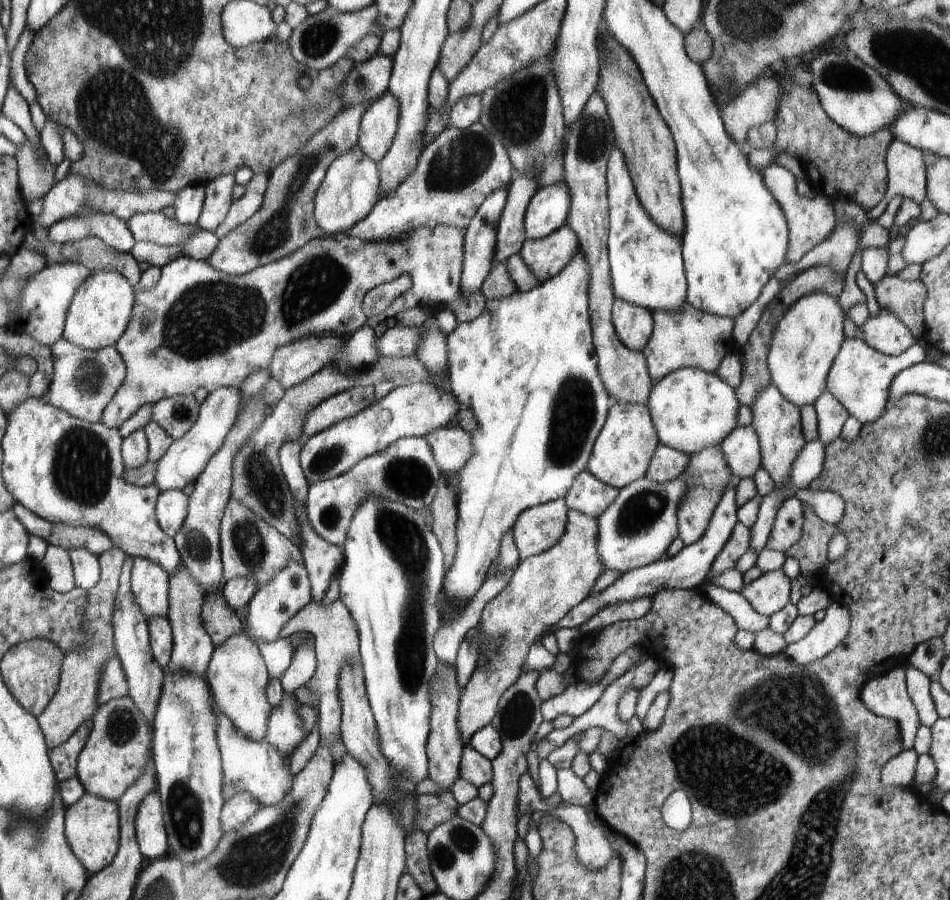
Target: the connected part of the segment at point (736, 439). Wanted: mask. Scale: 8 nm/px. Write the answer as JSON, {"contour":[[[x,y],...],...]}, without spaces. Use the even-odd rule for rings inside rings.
{"contour":[[[754,426],[736,427],[720,444],[724,460],[736,480],[754,478],[762,460]]]}

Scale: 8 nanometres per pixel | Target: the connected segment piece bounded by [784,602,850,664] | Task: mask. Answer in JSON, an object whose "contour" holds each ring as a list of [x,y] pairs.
{"contour":[[[836,602],[825,610],[824,618],[804,638],[787,644],[784,652],[798,664],[810,664],[824,658],[846,638],[850,630],[850,612]]]}

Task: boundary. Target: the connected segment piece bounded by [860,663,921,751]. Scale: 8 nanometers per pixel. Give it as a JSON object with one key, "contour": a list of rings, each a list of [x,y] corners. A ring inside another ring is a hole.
{"contour":[[[906,663],[887,673],[870,678],[862,687],[861,700],[879,717],[892,718],[899,724],[902,750],[913,748],[916,731],[921,726],[914,702],[905,684]]]}

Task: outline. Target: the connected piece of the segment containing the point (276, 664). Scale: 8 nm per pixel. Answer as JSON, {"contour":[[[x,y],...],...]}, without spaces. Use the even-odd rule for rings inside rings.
{"contour":[[[290,636],[272,640],[272,642],[256,640],[255,643],[260,649],[262,658],[264,658],[269,677],[274,678],[274,680],[280,680],[284,672],[288,670],[288,666],[290,666],[293,658]]]}

